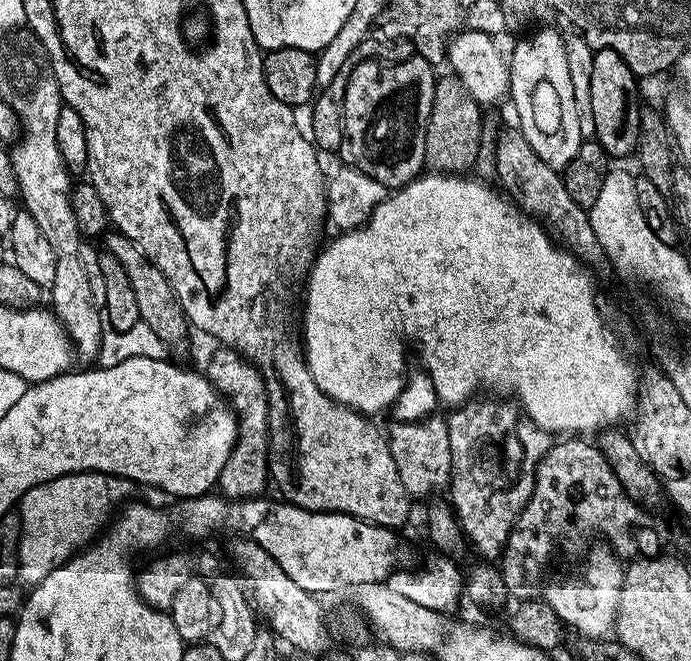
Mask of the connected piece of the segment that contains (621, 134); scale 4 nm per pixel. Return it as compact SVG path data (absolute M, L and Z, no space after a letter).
M609 48L594 51L594 71L590 74L590 98L586 101L594 118L594 140L601 144L609 157L628 156L637 151L640 132L642 99L638 77L626 66L622 54Z

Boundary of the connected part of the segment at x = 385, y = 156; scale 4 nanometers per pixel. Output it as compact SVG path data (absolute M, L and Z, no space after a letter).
M419 54L402 62L387 63L382 60L364 60L353 67L346 82L344 99L344 137L338 156L349 168L362 170L370 178L382 182L385 190L404 188L425 171L426 126L434 102L438 79L437 69Z

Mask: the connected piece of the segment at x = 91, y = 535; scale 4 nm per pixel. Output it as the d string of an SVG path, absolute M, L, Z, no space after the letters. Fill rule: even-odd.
M79 472L78 474L64 475L62 478L52 479L28 491L18 505L20 518L21 539L18 547L18 574L22 582L34 586L42 578L46 578L51 570L66 563L69 558L86 548L107 525L109 518L117 506L129 499L134 491L132 481L122 479L121 476L106 475L104 472Z

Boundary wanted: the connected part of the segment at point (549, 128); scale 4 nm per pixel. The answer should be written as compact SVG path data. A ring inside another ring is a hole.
M544 26L533 36L528 36L516 49L510 52L509 91L510 100L516 103L516 116L520 119L519 131L524 133L526 142L534 146L534 154L542 158L550 167L564 170L579 152L582 141L580 118L582 115L581 101L574 94L574 82L570 78L570 65L566 62L566 40L555 27Z

